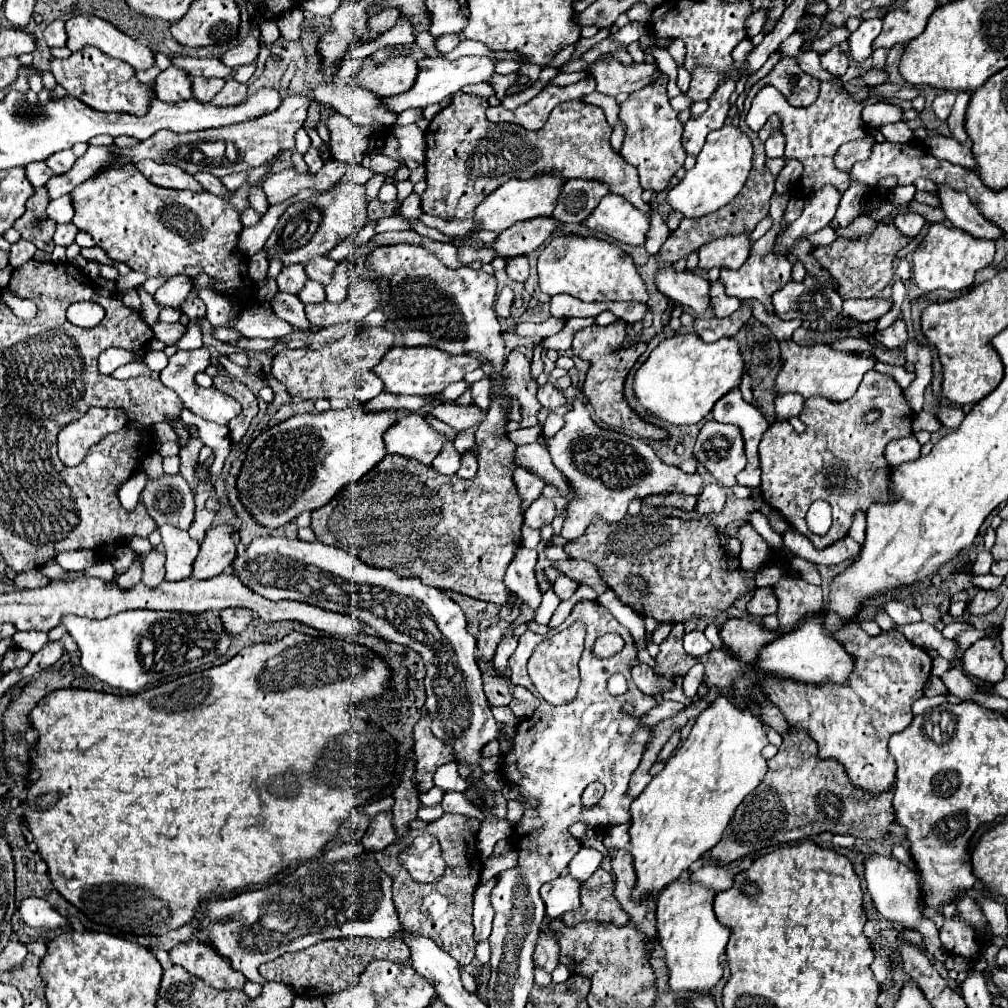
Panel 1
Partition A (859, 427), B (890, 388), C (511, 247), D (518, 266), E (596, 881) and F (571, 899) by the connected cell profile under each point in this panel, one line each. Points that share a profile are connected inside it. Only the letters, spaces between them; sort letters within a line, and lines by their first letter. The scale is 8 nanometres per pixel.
A B
C
D
E
F

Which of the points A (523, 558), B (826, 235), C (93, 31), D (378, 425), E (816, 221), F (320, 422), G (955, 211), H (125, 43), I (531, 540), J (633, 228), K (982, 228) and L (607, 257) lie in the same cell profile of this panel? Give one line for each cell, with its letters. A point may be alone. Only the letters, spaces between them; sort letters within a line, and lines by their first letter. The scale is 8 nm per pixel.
A
B
C H
D F
E
G K
I
J
L

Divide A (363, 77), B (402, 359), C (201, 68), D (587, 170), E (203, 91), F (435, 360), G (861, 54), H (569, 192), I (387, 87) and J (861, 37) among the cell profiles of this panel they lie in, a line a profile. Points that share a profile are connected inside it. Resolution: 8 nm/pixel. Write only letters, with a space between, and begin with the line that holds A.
A I
B F
C
D
E
G J
H

